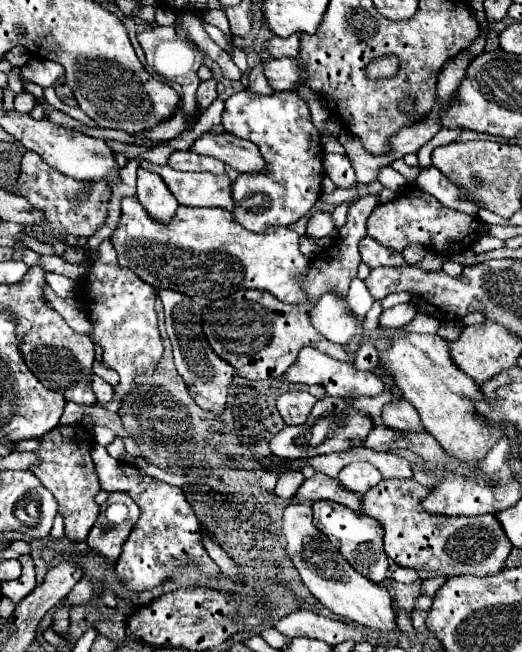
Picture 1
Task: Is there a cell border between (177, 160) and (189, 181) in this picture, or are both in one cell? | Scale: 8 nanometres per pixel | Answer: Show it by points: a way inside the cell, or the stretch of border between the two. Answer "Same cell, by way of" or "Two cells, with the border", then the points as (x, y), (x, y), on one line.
Two cells, with the border (168, 164), (173, 169), (179, 171), (190, 171), (197, 173), (209, 172), (215, 175), (224, 175), (226, 173)

